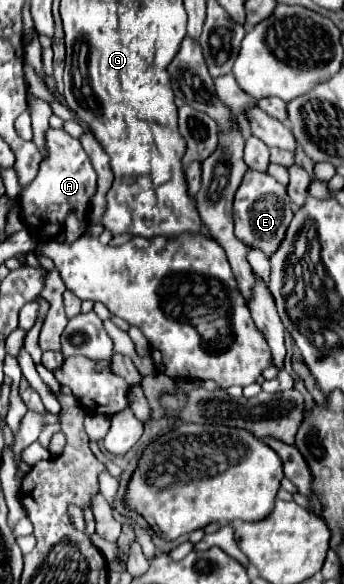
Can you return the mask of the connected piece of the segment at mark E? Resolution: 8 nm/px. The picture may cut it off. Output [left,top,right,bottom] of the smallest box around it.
[233,169,293,257]

